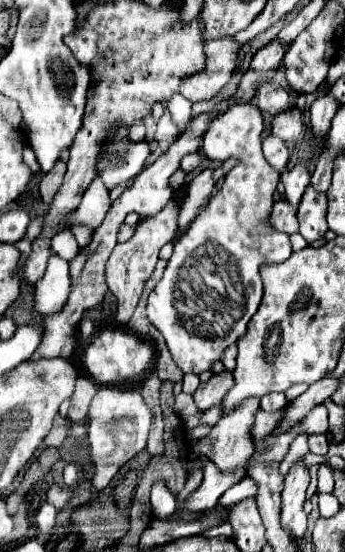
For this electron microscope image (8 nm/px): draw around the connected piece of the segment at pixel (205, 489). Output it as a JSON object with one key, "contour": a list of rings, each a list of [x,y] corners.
{"contour":[[[199,458],[201,460],[201,470],[203,470],[203,482],[197,490],[193,490],[187,500],[181,504],[181,512],[205,512],[209,510],[209,506],[215,506],[215,502],[221,498],[221,494],[233,486],[235,482],[243,480],[247,474],[247,466],[241,468],[241,474],[221,474],[213,462],[209,462],[207,458]]]}

